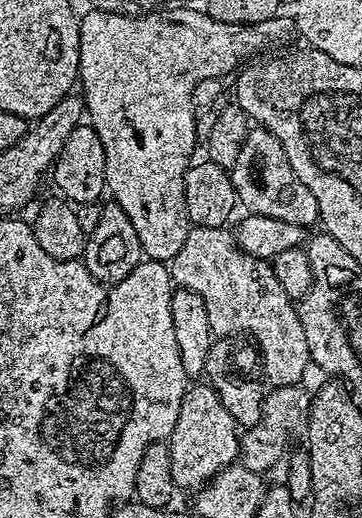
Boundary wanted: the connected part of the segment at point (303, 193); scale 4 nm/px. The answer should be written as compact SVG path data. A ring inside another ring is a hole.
M262 128L248 129L245 144L241 144L241 152L237 160L229 167L233 180L235 197L240 207L244 206L247 214L273 216L273 220L286 220L289 224L314 227L319 222L317 196L293 172L289 164L289 156L285 156L285 148L281 148L281 140L273 136L273 132Z

